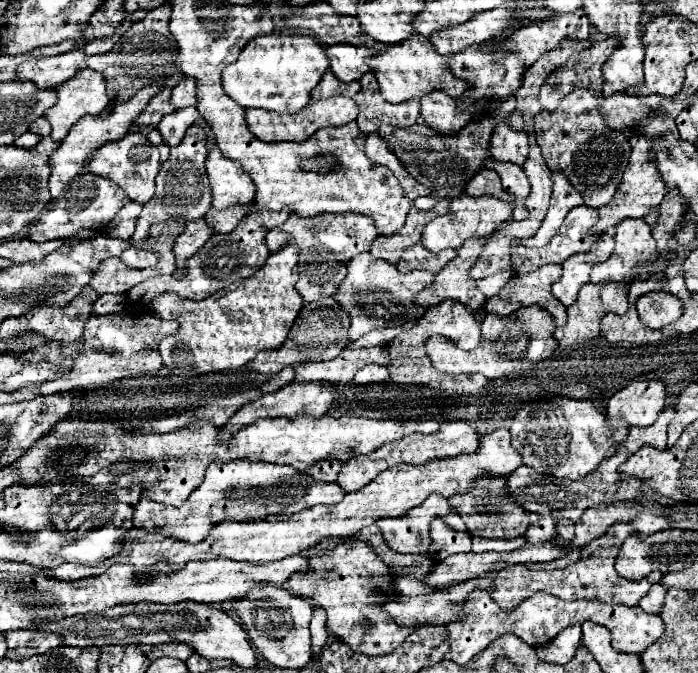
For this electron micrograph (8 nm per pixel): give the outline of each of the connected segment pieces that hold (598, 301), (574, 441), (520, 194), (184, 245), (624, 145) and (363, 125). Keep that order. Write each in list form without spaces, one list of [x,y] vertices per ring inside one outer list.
[[[586,284],[582,286],[578,300],[568,308],[568,320],[562,328],[556,328],[554,338],[558,340],[558,344],[562,348],[570,348],[576,346],[580,342],[592,340],[600,336],[600,320],[614,312],[614,314],[624,314],[628,310],[628,298],[626,298],[628,290],[624,290],[624,286],[616,286],[616,284],[606,284],[606,286],[596,286],[596,284]]]
[[[550,398],[550,402],[542,400],[542,402],[530,402],[526,404],[516,418],[512,418],[512,446],[520,446],[518,452],[522,456],[522,464],[524,466],[532,466],[532,468],[556,468],[558,478],[568,478],[568,480],[580,480],[584,478],[588,472],[596,470],[598,464],[606,458],[612,456],[616,446],[626,438],[628,432],[628,424],[624,420],[618,422],[610,422],[610,418],[602,412],[598,412],[594,408],[592,402],[588,400],[570,400],[570,398]]]
[[[488,156],[484,160],[484,168],[496,170],[500,174],[500,180],[502,180],[504,190],[510,192],[510,194],[514,194],[516,200],[522,200],[524,202],[528,198],[528,192],[530,192],[528,190],[528,180],[526,180],[526,176],[524,176],[524,172],[522,172],[520,166],[508,164],[508,162],[496,162],[494,158]]]
[[[196,220],[196,222],[186,224],[186,230],[176,238],[174,248],[172,248],[174,256],[176,256],[174,276],[184,276],[186,274],[188,258],[192,258],[192,254],[196,254],[212,234],[214,234],[212,228],[204,220]]]
[[[576,88],[560,102],[556,112],[544,110],[536,116],[536,140],[548,168],[562,170],[570,184],[582,194],[586,206],[594,210],[606,206],[614,198],[630,154],[628,138],[604,122],[600,98],[602,94],[596,90]]]
[[[364,74],[362,80],[360,80],[362,90],[354,98],[354,102],[358,104],[358,110],[360,110],[358,118],[356,118],[356,124],[360,126],[360,132],[370,136],[378,130],[380,124],[412,126],[418,118],[420,102],[412,100],[412,102],[406,102],[406,104],[390,104],[380,96],[380,92],[364,90],[364,88],[376,86],[374,82],[376,82],[376,78],[372,74]]]

